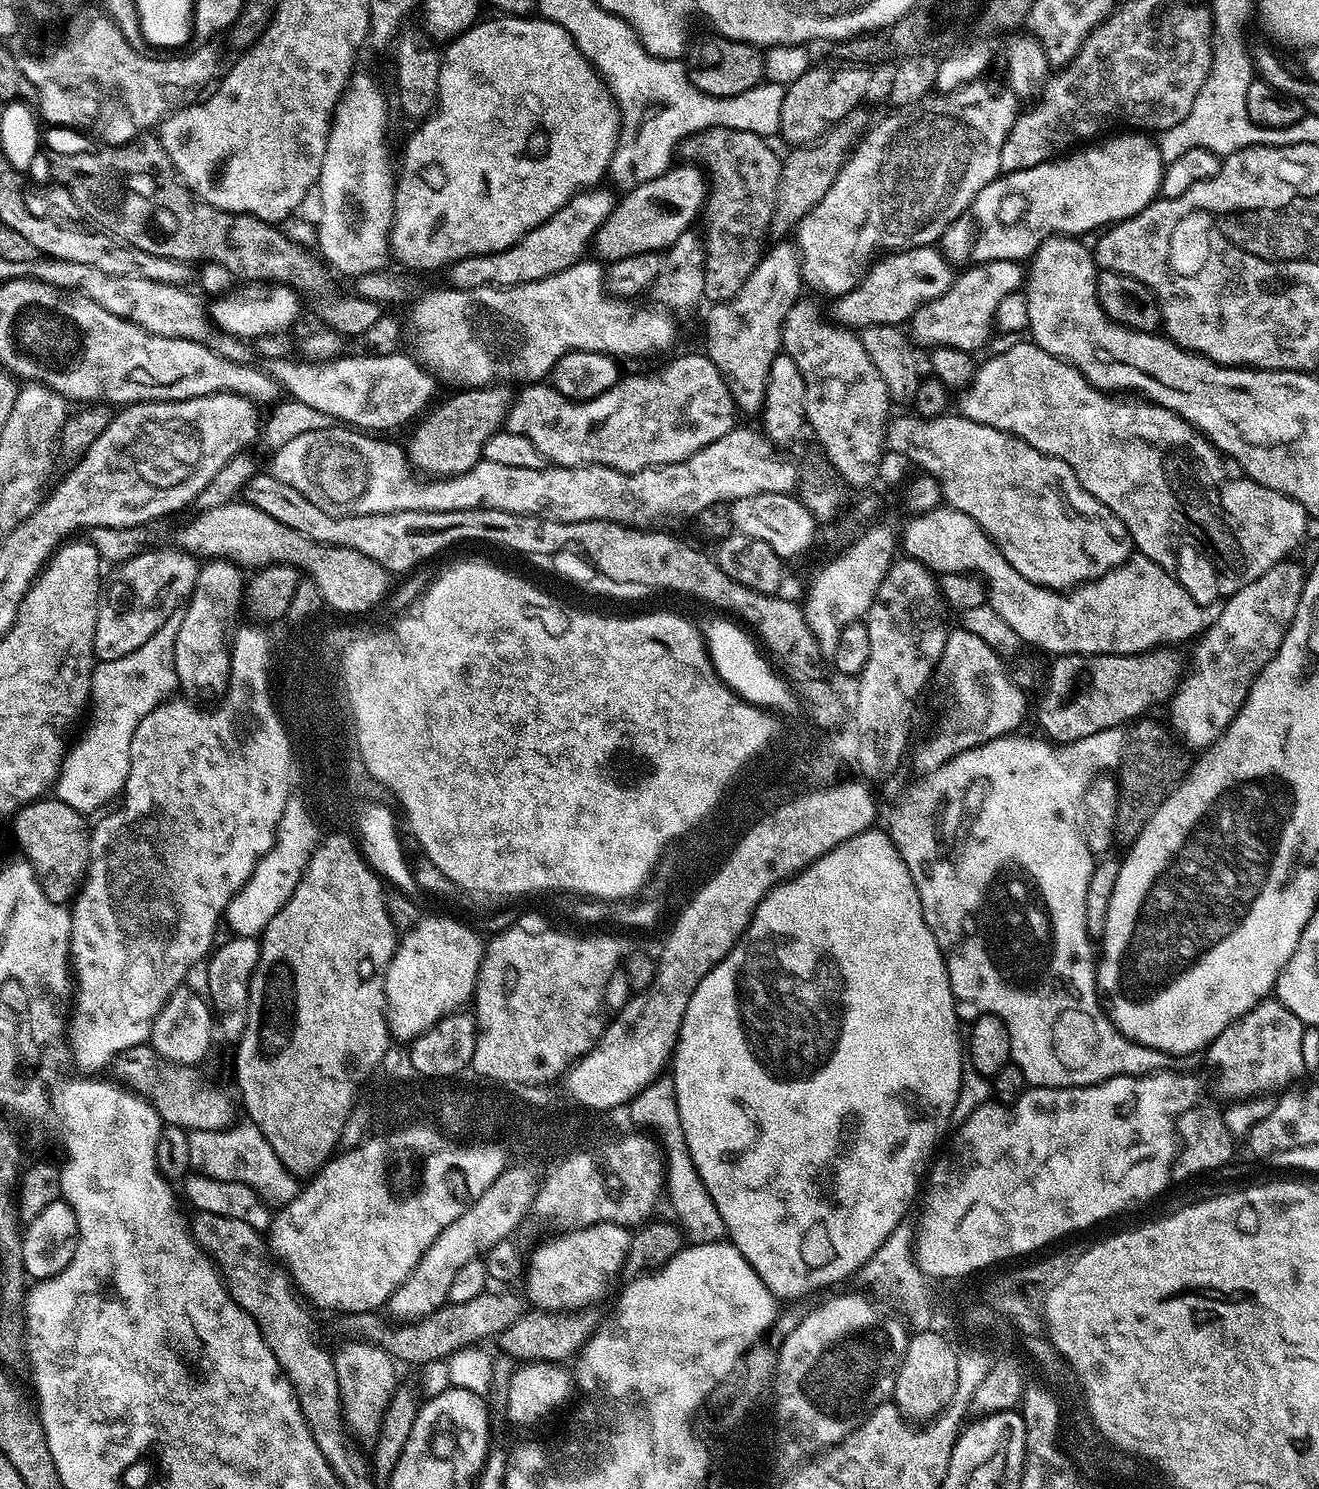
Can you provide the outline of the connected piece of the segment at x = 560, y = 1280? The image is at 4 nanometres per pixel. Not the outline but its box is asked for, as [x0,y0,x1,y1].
[527,1224,629,1314]

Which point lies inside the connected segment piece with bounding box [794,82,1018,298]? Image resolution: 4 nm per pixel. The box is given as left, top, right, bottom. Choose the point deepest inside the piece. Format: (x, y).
(909, 177)

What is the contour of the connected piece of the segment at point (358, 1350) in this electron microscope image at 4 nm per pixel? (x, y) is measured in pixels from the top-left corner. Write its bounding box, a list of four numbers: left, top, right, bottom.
[334,1342,398,1442]

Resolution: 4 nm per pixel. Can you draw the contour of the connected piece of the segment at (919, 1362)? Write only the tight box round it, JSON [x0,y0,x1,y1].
[892,1331,960,1422]

